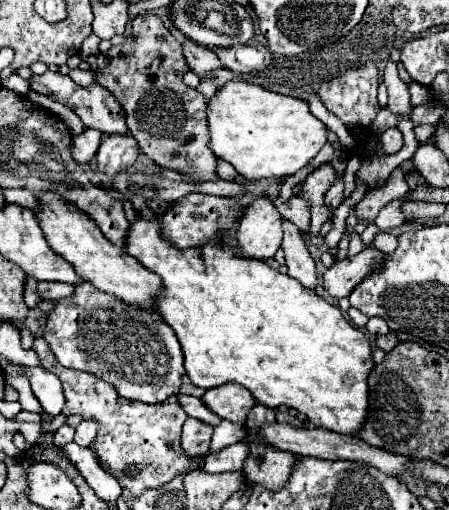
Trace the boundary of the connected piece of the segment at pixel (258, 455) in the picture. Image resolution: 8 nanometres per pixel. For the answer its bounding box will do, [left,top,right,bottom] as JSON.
[243,448,297,490]

